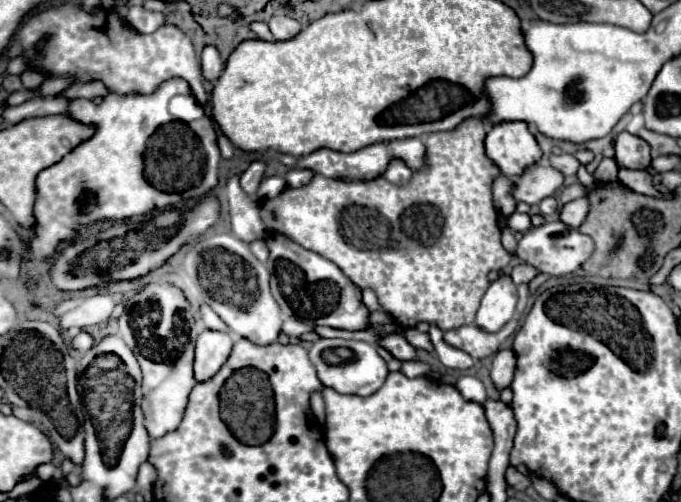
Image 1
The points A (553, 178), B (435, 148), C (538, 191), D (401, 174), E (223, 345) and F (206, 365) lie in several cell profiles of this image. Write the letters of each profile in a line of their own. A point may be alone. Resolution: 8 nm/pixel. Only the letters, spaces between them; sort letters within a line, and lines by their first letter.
A C
B
D
E F

